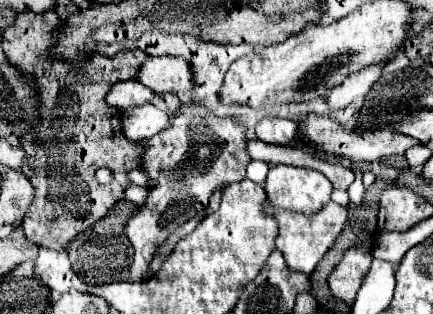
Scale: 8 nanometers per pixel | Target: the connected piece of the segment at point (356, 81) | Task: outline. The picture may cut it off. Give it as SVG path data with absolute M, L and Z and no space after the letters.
M386 59L378 65L368 65L366 69L360 69L358 73L352 73L350 77L346 77L338 87L332 89L332 93L328 97L328 103L336 109L338 103L342 107L342 105L352 103L358 97L364 97L370 91L370 87L380 79L380 73L382 73L382 69L388 61L390 59Z

